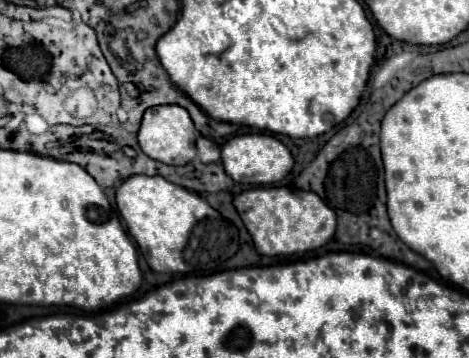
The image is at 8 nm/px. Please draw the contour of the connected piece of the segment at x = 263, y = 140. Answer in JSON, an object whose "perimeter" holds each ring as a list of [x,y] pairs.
{"perimeter":[[[243,134],[229,138],[221,148],[221,164],[225,172],[241,184],[275,184],[293,168],[293,156],[285,144],[269,134]]]}

